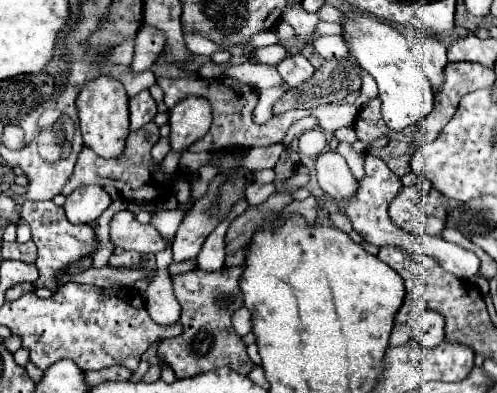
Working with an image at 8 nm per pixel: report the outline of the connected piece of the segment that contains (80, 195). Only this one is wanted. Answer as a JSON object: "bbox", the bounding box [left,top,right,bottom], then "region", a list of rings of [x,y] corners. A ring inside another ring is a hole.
{"bbox":[63,186,109,224],"region":[[[83,186],[71,192],[63,204],[65,216],[73,224],[95,222],[109,206],[109,194],[101,186]]]}

